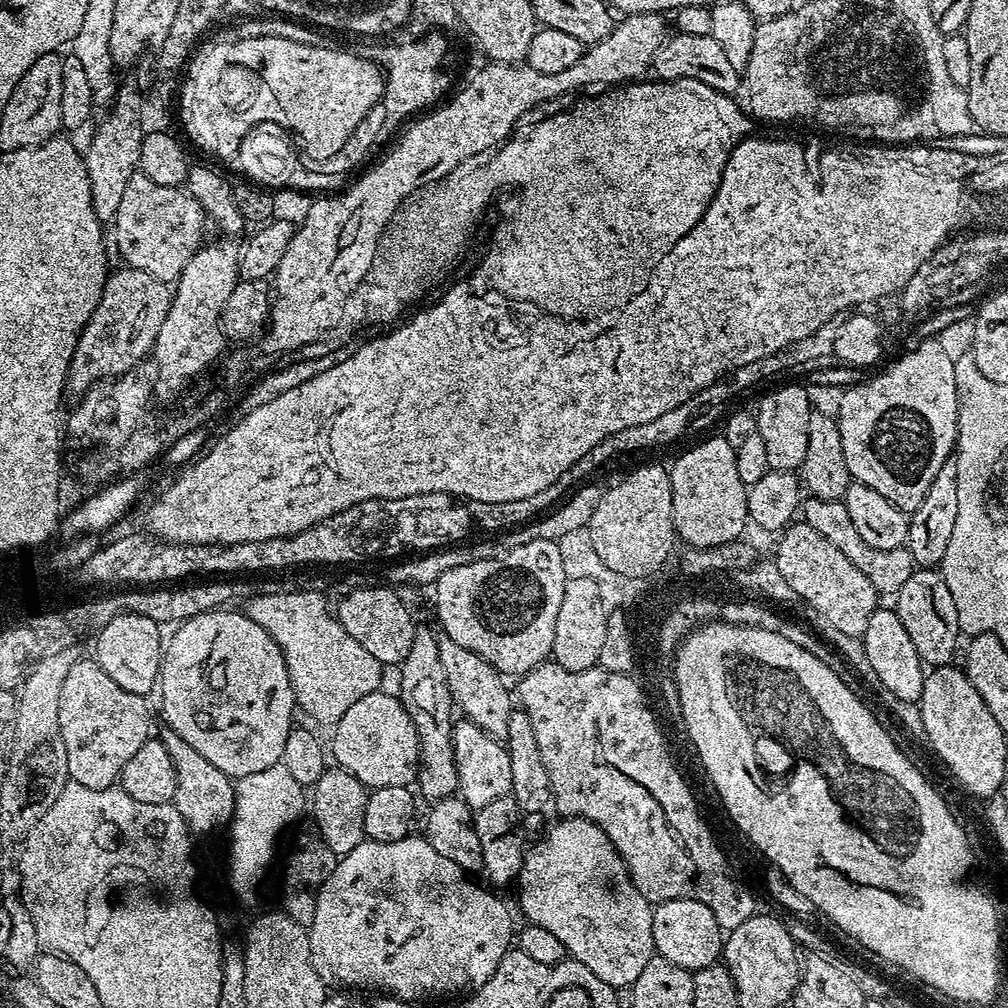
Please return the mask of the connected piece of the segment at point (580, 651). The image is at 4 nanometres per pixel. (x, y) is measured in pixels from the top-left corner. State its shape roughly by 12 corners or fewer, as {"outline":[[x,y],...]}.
{"outline":[[592,578],[563,590],[555,663],[599,663],[607,605]]}

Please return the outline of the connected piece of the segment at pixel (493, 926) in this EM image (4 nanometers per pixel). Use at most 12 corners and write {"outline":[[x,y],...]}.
{"outline":[[365,839],[316,896],[325,985],[464,994],[508,908],[427,839]]}

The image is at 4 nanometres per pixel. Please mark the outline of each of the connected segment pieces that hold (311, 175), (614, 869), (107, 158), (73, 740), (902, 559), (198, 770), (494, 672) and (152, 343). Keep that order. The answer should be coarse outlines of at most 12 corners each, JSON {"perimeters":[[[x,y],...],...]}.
{"perimeters":[[[285,125],[244,135],[239,175],[269,190],[338,192],[347,176],[305,165]],[[593,820],[525,851],[521,910],[631,989],[653,905]],[[121,83],[83,153],[94,214],[115,221],[140,166],[140,96]],[[95,659],[58,698],[71,783],[102,790],[150,738],[143,696]],[[808,496],[803,523],[834,542],[877,594],[895,597],[918,565],[905,546],[874,550],[843,500]],[[186,738],[158,739],[174,762],[178,814],[196,828],[231,825],[236,785]],[[440,638],[453,705],[507,741],[514,696],[490,662]],[[113,271],[66,388],[83,394],[155,349],[173,289]]]}

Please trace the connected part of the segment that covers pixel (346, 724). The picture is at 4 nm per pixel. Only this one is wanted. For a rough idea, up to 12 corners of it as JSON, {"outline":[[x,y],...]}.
{"outline":[[385,690],[337,721],[339,767],[366,786],[411,785],[420,739]]}

